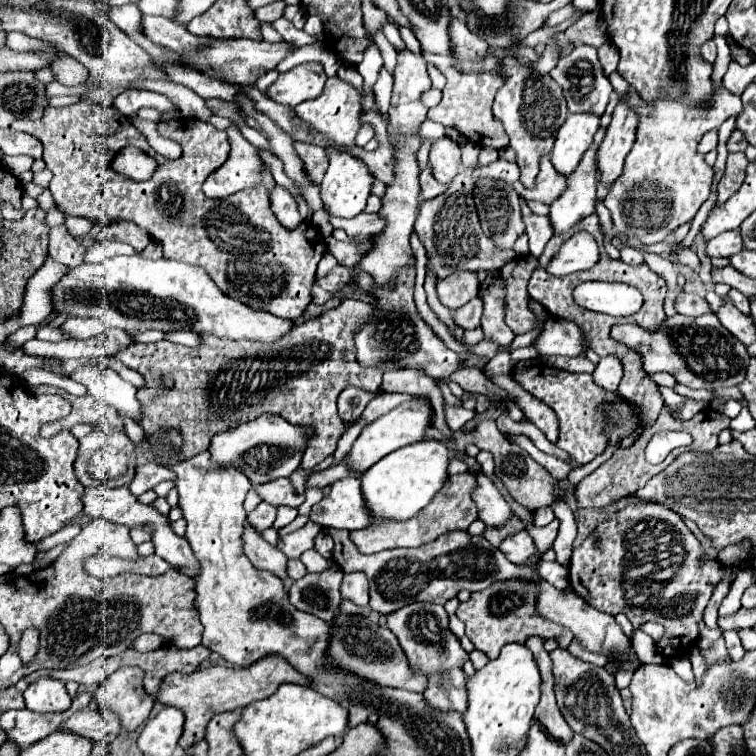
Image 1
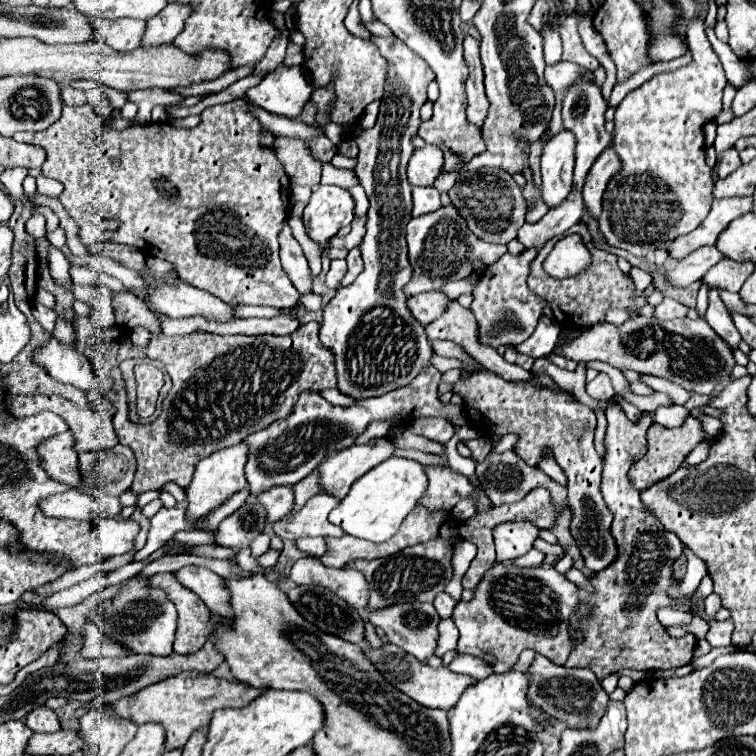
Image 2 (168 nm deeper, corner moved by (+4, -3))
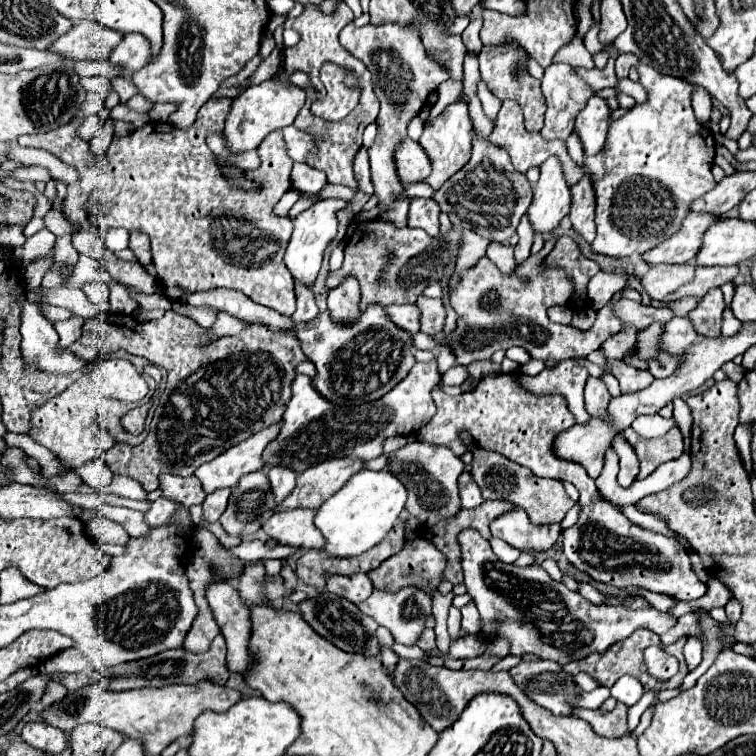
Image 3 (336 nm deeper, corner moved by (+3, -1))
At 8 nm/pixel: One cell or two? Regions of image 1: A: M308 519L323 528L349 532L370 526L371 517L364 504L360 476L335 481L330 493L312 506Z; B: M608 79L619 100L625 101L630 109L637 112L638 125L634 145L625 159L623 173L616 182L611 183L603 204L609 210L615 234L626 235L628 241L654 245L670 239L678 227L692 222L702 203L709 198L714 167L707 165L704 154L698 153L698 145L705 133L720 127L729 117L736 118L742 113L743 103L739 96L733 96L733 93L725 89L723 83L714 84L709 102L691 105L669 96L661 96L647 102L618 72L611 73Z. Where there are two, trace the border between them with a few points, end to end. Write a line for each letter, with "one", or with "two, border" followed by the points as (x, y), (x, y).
A: one
B: one

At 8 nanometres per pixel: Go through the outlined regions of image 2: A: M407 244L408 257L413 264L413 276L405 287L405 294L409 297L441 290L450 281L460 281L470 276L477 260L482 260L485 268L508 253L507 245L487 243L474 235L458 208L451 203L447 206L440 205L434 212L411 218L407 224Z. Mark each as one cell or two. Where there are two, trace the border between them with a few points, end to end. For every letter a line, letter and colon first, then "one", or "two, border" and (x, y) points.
A: one

